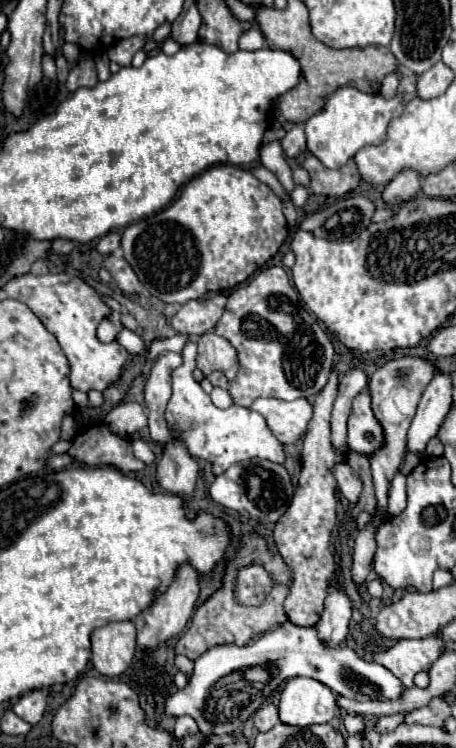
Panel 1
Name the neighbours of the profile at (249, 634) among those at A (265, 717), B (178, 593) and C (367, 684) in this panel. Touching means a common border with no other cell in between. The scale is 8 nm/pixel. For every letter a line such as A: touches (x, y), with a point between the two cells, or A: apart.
A: apart
B: touches (187, 625)
C: touches (241, 645)

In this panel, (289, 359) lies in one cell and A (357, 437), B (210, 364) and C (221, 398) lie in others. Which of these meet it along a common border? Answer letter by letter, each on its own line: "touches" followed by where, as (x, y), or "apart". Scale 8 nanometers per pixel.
A: apart
B: touches (236, 358)
C: touches (226, 391)

